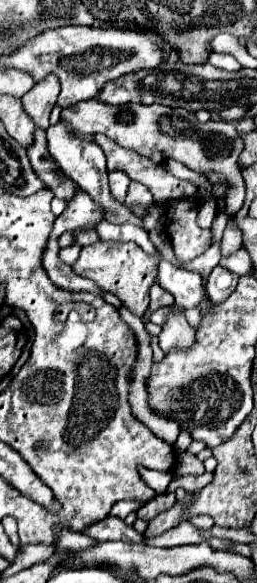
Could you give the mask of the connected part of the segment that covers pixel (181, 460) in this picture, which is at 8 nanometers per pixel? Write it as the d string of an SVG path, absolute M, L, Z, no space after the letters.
M181 453L181 455L177 457L175 471L177 471L179 475L189 475L189 473L199 475L199 473L205 471L205 467L203 467L203 463L201 463L195 455L191 455L191 453Z

